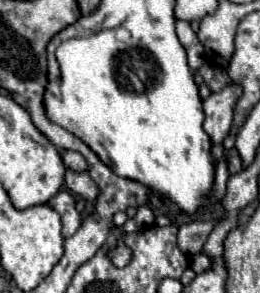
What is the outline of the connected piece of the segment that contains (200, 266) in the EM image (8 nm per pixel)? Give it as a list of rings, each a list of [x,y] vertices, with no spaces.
[[[203,253],[191,257],[191,269],[193,269],[195,273],[203,273],[209,265],[211,265],[211,259],[209,259],[207,255],[203,255]]]

